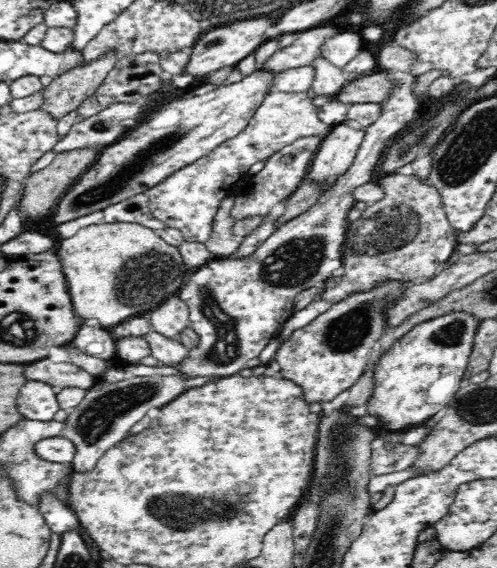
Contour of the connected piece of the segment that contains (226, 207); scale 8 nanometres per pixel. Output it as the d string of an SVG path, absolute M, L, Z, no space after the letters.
M230 195L221 201L210 238L204 243L215 258L229 258L240 246L233 232L236 220L230 213L234 207L234 199L235 197Z

